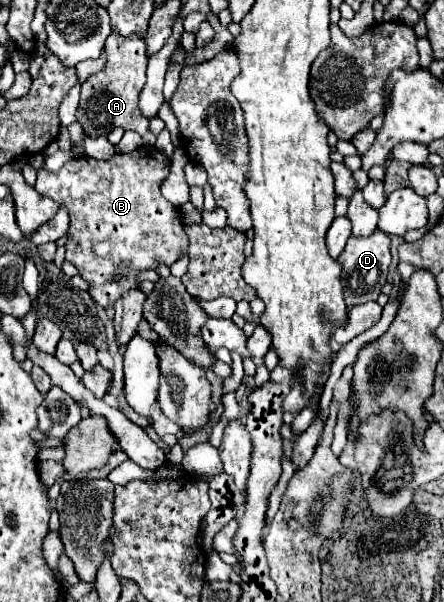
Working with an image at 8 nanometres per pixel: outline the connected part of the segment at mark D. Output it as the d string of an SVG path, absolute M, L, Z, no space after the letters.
M375 231L373 235L359 239L359 237L349 237L343 253L339 255L339 263L343 267L343 287L345 287L345 303L349 309L353 309L355 305L367 303L367 301L377 301L381 287L387 283L387 273L389 273L389 265L391 265L391 251L389 251L389 235L385 235L383 231Z

